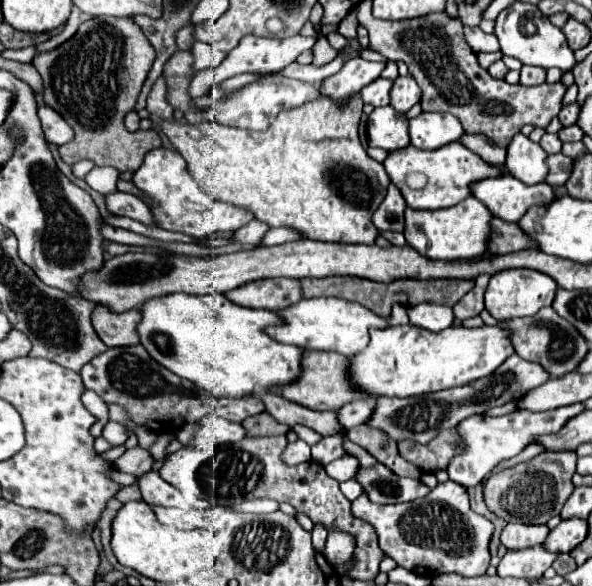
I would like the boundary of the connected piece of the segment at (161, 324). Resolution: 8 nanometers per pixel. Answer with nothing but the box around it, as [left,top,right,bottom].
[137,294,303,396]

